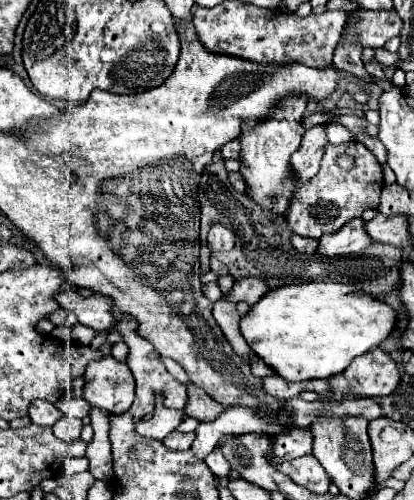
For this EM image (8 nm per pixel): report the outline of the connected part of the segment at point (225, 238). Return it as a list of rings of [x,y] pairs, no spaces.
[[[214,225],[208,233],[208,247],[212,251],[230,251],[234,247],[234,233],[224,225]]]

